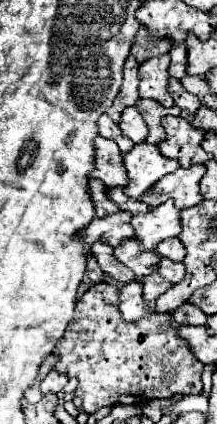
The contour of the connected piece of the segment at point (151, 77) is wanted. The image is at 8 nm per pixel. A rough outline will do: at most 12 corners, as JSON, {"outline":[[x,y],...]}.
{"outline":[[169,54],[139,66],[139,94],[163,106],[167,92]]}

